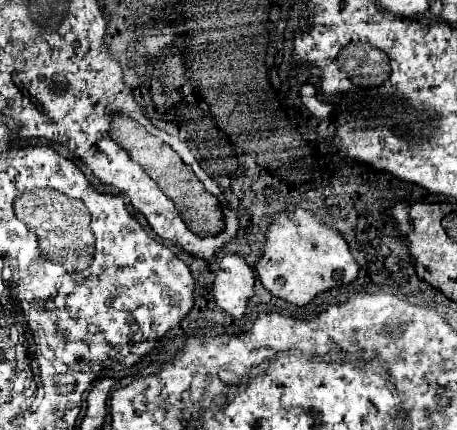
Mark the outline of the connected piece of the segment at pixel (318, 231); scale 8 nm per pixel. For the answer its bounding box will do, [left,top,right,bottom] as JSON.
[257,209,359,307]

